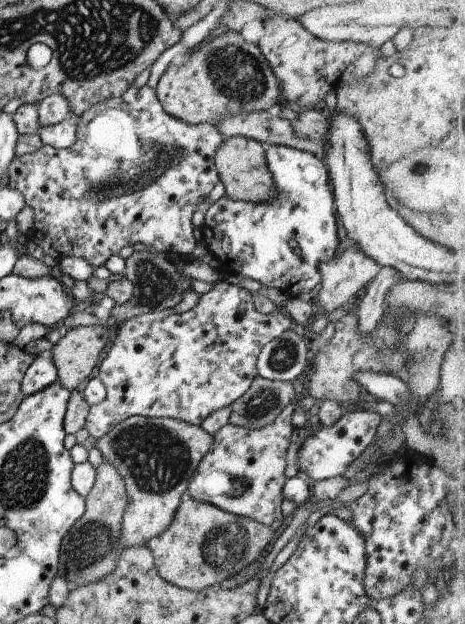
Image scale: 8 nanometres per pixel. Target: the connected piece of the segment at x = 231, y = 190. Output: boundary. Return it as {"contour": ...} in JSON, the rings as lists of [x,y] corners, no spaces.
{"contour":[[[232,136],[222,141],[222,145],[218,147],[218,151],[214,155],[214,162],[220,182],[225,187],[224,197],[234,199],[234,201],[261,204],[278,197],[278,187],[274,183],[272,173],[268,170],[268,163],[266,163],[265,149],[266,145],[243,136]]]}

